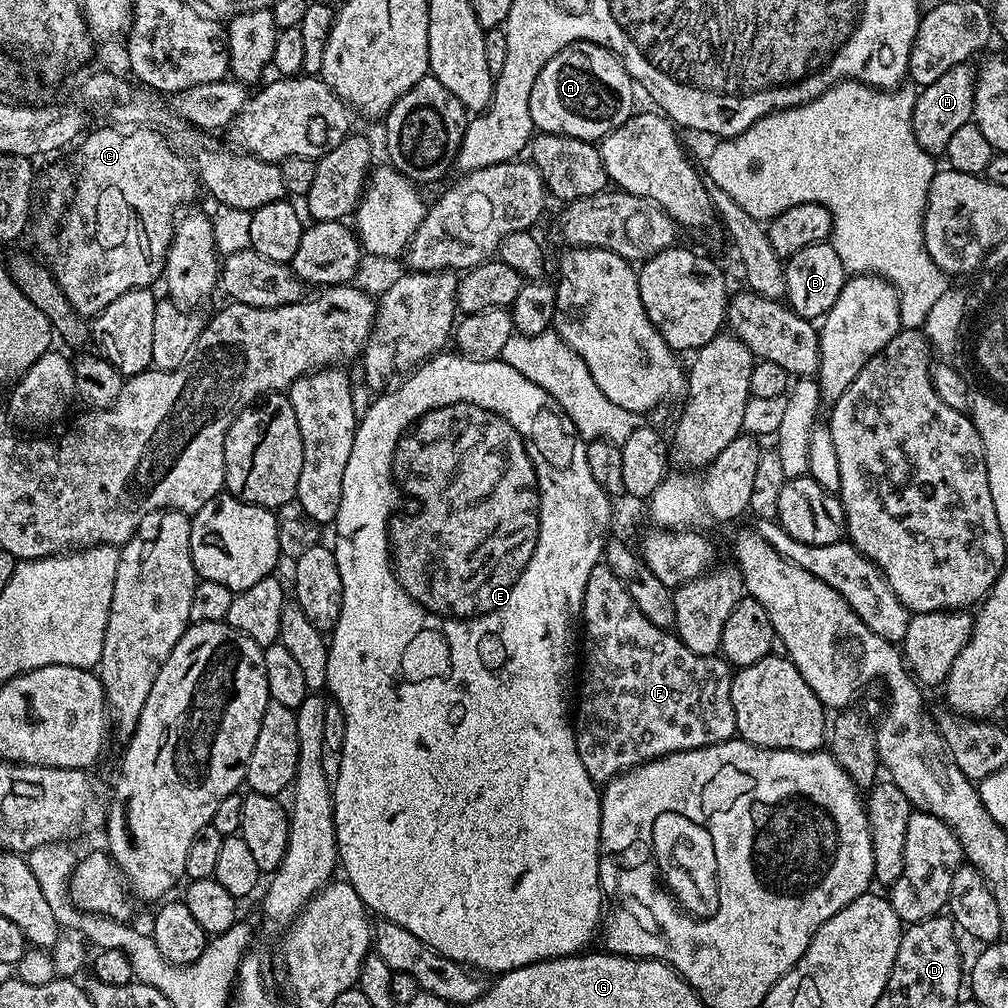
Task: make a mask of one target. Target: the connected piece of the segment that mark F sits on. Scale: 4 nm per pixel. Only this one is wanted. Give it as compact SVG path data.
M603 562L590 570L590 582L586 582L583 624L583 664L582 675L578 680L580 701L574 704L574 727L578 758L582 758L586 774L590 774L597 786L607 784L614 777L637 768L647 760L720 744L737 735L732 705L734 672L728 661L719 655L695 656L679 636L654 626L650 618L646 618L646 614L636 608L626 586L614 578L608 565Z

